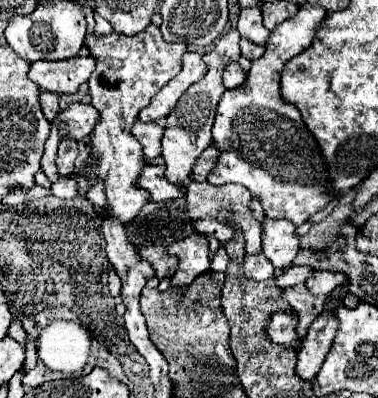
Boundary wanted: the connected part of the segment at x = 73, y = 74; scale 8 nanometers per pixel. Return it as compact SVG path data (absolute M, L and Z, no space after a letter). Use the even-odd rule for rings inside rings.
M76 55L66 61L38 61L32 63L28 77L42 89L52 93L76 93L78 87L90 77L94 71L92 55Z

